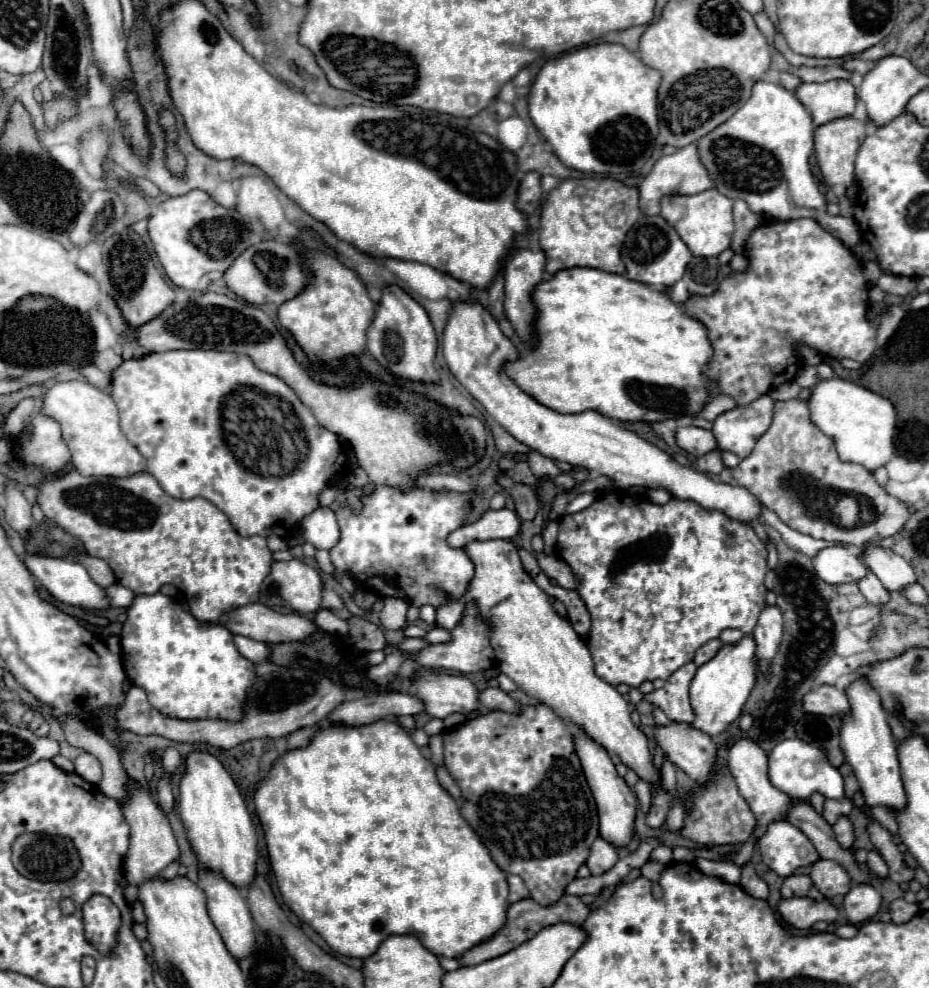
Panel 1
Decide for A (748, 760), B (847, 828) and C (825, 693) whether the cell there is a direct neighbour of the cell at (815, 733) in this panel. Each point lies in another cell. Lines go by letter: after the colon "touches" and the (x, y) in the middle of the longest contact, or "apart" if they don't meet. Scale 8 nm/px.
A: apart
B: apart
C: touches (824, 716)

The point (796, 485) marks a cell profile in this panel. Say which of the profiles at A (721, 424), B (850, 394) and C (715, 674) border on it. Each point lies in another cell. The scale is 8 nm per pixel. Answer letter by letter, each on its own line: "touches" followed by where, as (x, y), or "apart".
A: touches (763, 433)
B: touches (833, 441)
C: apart

